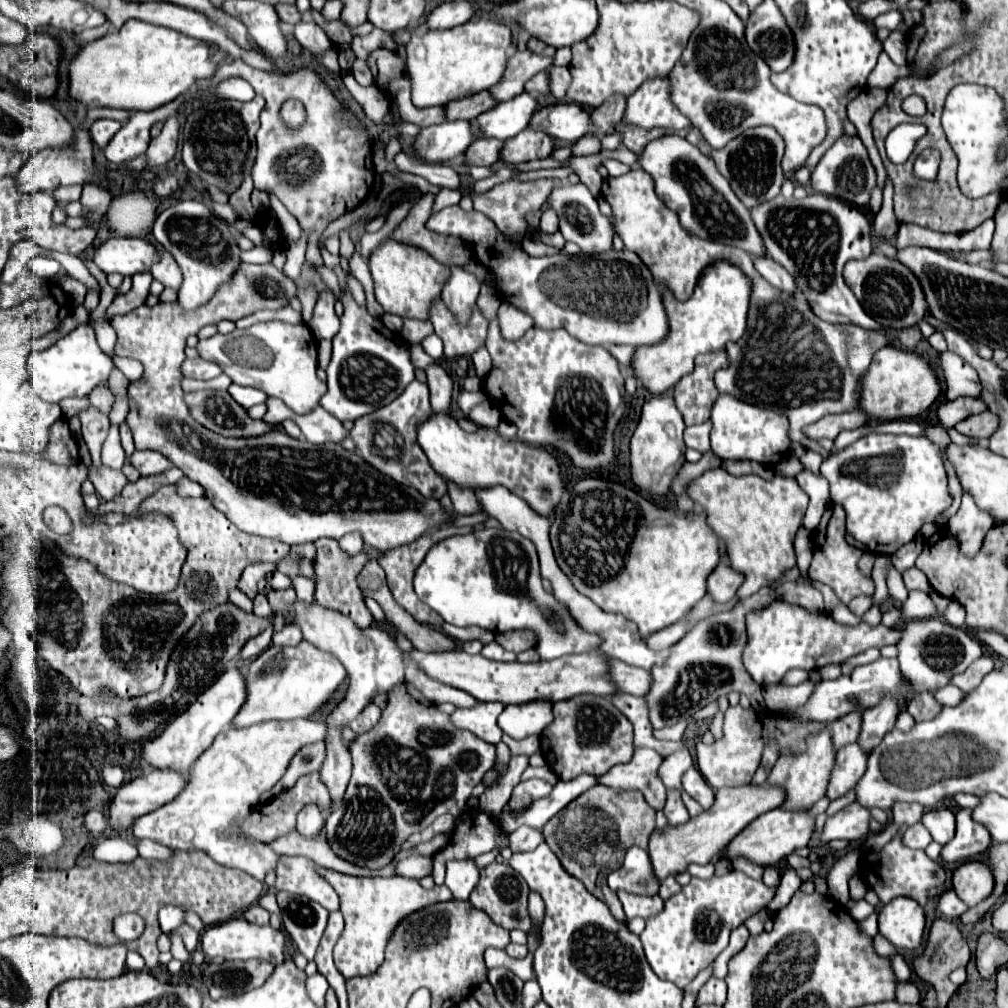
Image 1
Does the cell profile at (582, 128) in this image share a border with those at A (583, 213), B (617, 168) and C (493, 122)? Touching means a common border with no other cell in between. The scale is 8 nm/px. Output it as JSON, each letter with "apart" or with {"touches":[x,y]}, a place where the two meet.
{"A":"apart","B":"apart","C":{"touches":[530,116]}}

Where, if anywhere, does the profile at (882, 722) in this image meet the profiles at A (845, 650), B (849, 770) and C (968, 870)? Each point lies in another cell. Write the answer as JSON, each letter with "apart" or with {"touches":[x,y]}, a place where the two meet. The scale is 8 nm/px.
{"A":"apart","B":{"touches":[861,747]},"C":"apart"}

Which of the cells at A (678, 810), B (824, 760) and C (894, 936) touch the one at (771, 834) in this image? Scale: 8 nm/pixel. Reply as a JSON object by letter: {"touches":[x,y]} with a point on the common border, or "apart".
{"A":"apart","B":{"touches":[792,810]},"C":"apart"}

